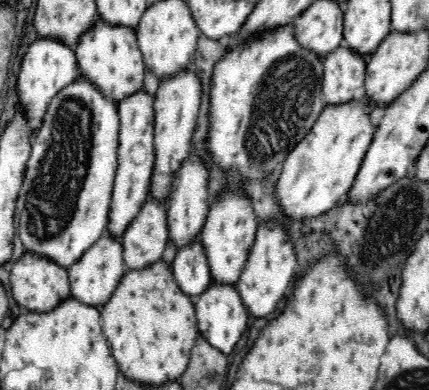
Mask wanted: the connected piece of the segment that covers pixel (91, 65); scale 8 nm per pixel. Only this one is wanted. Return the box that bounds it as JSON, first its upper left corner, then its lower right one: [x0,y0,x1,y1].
[73,21,144,108]

